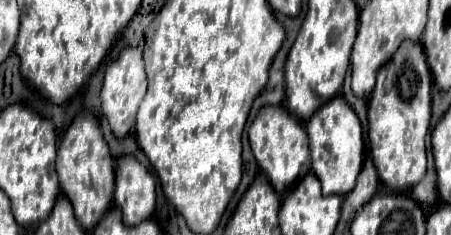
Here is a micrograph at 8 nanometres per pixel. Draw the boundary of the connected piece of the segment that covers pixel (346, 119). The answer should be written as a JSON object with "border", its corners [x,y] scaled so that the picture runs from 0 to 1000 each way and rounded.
{"border":[[[745,404],[678,515],[678,566],[687,591],[692,728],[714,779],[714,830],[767,830],[772,813],[780,813],[807,685],[803,532],[785,464],[758,404]]]}

